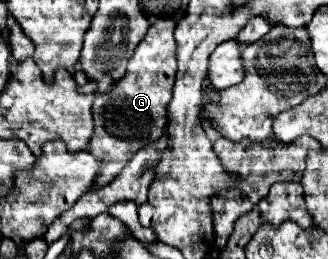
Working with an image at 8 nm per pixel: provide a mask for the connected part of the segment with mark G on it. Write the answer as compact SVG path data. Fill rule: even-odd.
M157 20L149 26L145 40L137 46L129 60L127 74L109 94L97 94L93 102L95 132L89 142L89 152L105 166L95 176L95 188L107 186L119 176L125 164L135 156L137 150L159 140L167 124L167 104L171 100L171 88L175 84L177 60L175 60L175 20Z

